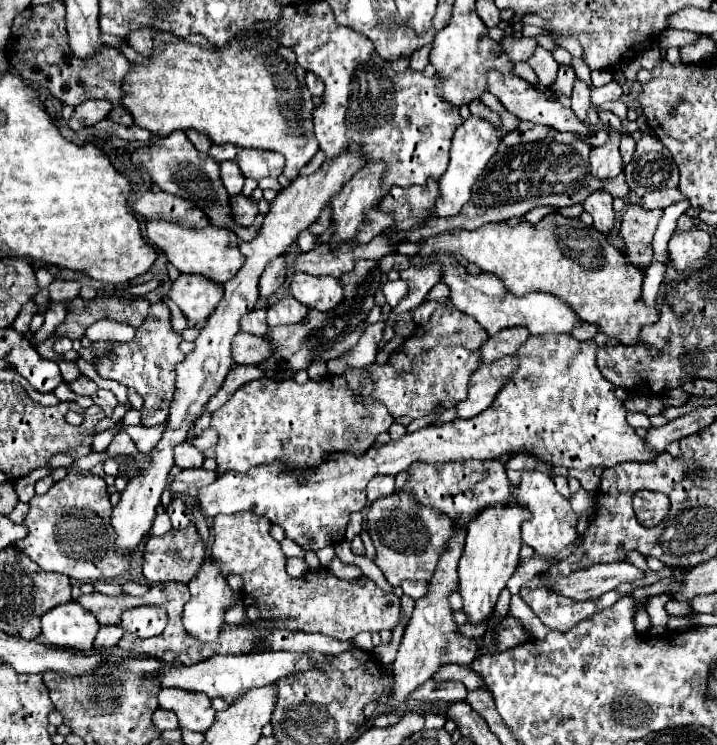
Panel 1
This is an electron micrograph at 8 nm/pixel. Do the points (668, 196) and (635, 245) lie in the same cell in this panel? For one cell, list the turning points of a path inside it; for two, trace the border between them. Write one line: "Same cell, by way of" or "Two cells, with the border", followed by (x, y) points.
Two cells, with the border (640, 204), (640, 207), (643, 207), (644, 209), (663, 210)

